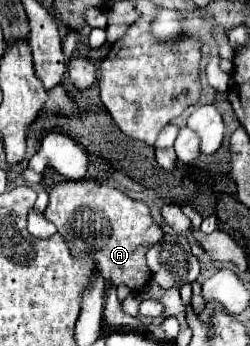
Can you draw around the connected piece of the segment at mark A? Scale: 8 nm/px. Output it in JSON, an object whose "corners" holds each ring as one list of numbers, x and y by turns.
{"corners":[[92,178,52,184,48,194,50,204,44,216,58,228,70,252,76,256,92,256,108,282,116,286,126,284,132,292,142,290,150,280,144,254,164,236,160,226,152,220,148,204,132,200,118,188,98,184]]}

